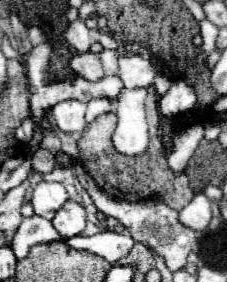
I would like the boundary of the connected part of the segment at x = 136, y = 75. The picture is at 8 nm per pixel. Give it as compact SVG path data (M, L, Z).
M119 56L119 78L127 88L149 88L155 78L155 66L141 56Z

